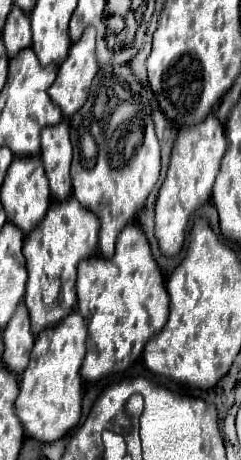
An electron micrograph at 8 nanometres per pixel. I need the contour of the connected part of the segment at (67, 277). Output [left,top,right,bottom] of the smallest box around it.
[24,197,98,335]

